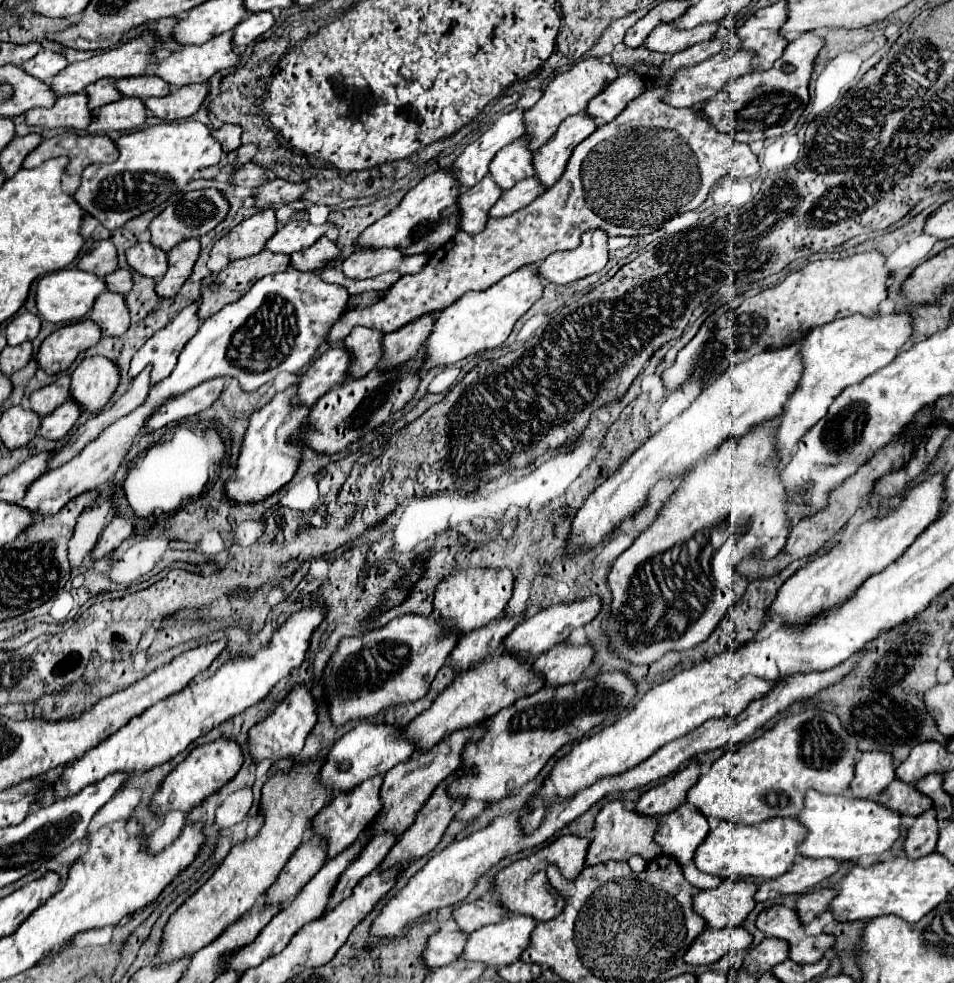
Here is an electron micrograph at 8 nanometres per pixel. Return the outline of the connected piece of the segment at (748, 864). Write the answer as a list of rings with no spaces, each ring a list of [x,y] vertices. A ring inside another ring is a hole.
[[[771,818],[757,826],[721,822],[715,830],[709,832],[705,842],[695,854],[695,866],[707,874],[719,874],[723,878],[737,876],[759,876],[759,878],[777,878],[791,870],[799,856],[799,846],[805,840],[809,830],[797,818]]]

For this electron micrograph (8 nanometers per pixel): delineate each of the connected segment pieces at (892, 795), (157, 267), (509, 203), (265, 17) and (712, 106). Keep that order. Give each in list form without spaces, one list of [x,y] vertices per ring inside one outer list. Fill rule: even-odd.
[[[899,778],[881,792],[879,802],[893,810],[901,810],[901,814],[923,814],[933,808],[933,800],[927,794],[921,794],[915,784],[905,784]]]
[[[151,242],[135,244],[127,250],[127,262],[133,270],[149,278],[161,278],[167,270],[167,254]]]
[[[537,176],[525,178],[521,182],[517,182],[513,188],[505,190],[503,196],[497,200],[497,204],[489,210],[491,216],[501,218],[501,216],[509,216],[525,206],[529,206],[541,192],[545,190],[545,186],[539,182]]]
[[[257,12],[245,18],[235,28],[235,46],[247,46],[249,42],[263,36],[273,26],[275,26],[275,16],[271,12]]]
[[[805,32],[787,46],[783,56],[773,64],[773,68],[755,70],[755,72],[745,74],[743,78],[737,78],[737,82],[731,82],[721,94],[709,98],[709,102],[695,106],[695,110],[703,118],[711,120],[711,124],[717,130],[731,134],[731,138],[737,142],[751,144],[755,140],[783,136],[795,128],[799,116],[809,104],[809,82],[813,76],[815,60],[823,46],[825,46],[823,36],[815,32]],[[785,62],[793,64],[795,72],[785,74],[783,72]]]

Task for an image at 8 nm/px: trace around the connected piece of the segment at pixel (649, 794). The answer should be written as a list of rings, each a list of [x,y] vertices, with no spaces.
[[[693,760],[689,766],[675,772],[673,776],[669,776],[663,784],[649,788],[639,798],[635,810],[641,814],[647,814],[647,816],[655,816],[655,814],[661,816],[661,814],[669,814],[669,812],[677,810],[679,806],[685,804],[687,792],[691,786],[695,786],[699,776],[701,776],[701,762]]]

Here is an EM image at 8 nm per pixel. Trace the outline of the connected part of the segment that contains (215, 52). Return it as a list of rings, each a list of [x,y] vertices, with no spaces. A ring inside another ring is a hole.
[[[233,30],[219,34],[217,38],[211,38],[205,44],[199,46],[185,46],[179,52],[171,54],[169,58],[161,60],[157,66],[157,76],[161,76],[165,82],[169,82],[175,88],[181,88],[185,84],[193,84],[193,82],[207,82],[215,72],[225,70],[225,68],[235,68],[239,66],[241,54],[235,52],[233,46]]]

